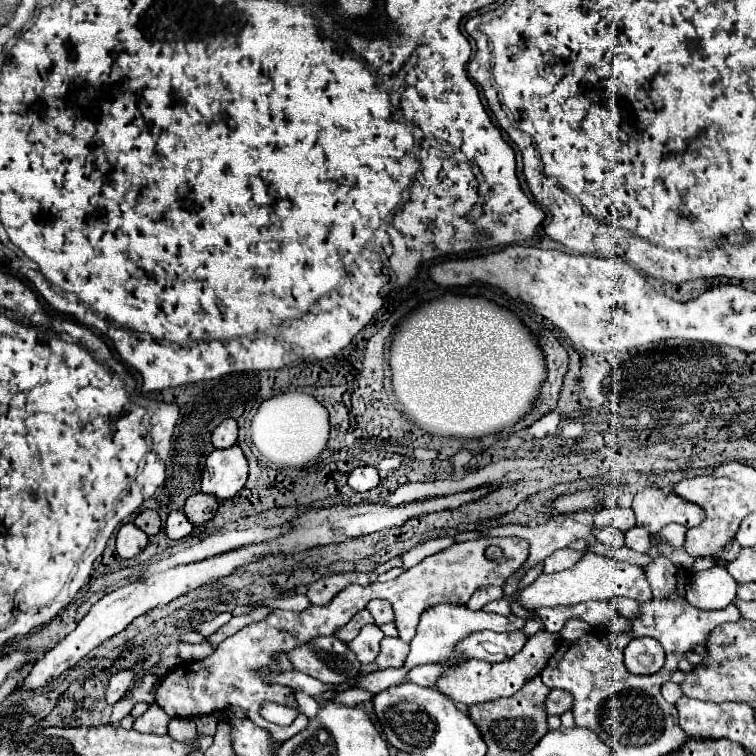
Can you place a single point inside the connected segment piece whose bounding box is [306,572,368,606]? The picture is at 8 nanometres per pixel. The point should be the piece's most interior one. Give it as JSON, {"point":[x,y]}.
{"point":[321,592]}

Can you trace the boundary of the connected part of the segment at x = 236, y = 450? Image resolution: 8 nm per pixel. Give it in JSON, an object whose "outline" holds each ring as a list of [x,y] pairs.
{"outline":[[[232,446],[228,450],[214,450],[202,474],[202,492],[212,494],[218,500],[232,498],[248,478],[248,462],[240,450],[240,446]]]}

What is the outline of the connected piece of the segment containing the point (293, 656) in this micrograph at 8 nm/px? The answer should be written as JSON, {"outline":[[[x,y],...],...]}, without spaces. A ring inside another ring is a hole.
{"outline":[[[318,636],[312,642],[296,646],[288,652],[294,670],[304,672],[324,684],[346,682],[344,674],[358,674],[360,662],[346,642],[336,636]]]}

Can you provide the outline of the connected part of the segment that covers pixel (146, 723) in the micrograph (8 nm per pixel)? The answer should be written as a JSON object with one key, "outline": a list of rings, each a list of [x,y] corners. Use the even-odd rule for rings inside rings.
{"outline":[[[152,704],[142,716],[134,720],[134,728],[138,732],[148,732],[148,734],[164,734],[162,728],[168,728],[168,722],[172,718],[164,714],[164,710],[156,704]]]}

